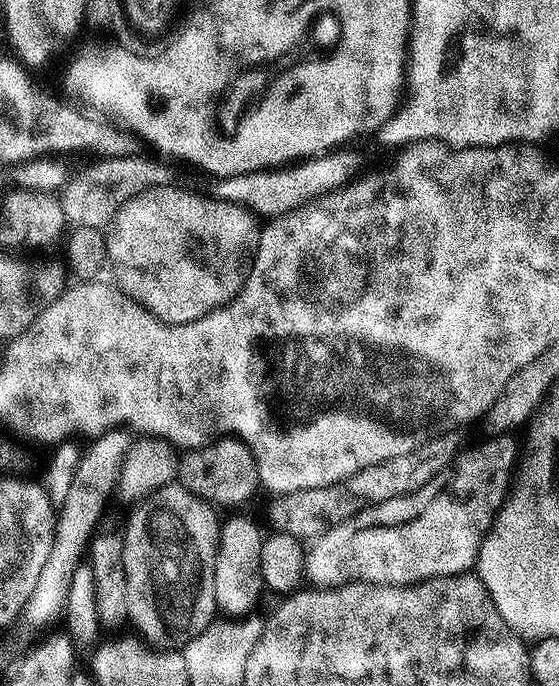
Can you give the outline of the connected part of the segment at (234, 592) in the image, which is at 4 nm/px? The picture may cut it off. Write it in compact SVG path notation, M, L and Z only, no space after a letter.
M232 516L220 526L220 541L214 562L214 598L225 617L248 618L253 615L260 592L265 591L262 578L262 542L265 533L244 516Z

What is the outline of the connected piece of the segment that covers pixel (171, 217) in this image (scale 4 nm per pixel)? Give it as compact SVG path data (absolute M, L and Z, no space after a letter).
M176 187L147 188L142 194L130 197L113 214L104 237L107 263L110 272L112 268L116 275L115 283L120 291L164 324L194 322L230 303L248 277L261 230L257 217L243 203L232 198L215 200L212 196L199 196L188 188Z

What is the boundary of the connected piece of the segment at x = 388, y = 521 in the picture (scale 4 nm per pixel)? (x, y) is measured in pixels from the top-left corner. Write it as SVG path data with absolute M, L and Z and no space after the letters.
M511 435L493 436L477 448L461 451L449 467L443 468L426 486L402 498L390 498L378 506L362 510L354 518L334 526L311 541L306 552L304 575L317 589L340 588L343 584L420 584L436 576L467 573L480 557L484 535L491 528L496 511L504 504L514 469L518 464L518 444Z

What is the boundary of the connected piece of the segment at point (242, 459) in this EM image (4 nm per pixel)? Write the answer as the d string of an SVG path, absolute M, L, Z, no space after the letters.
M217 438L203 448L185 451L180 456L178 480L195 496L207 500L213 506L244 504L255 494L256 488L261 487L258 466L250 450L235 438Z

